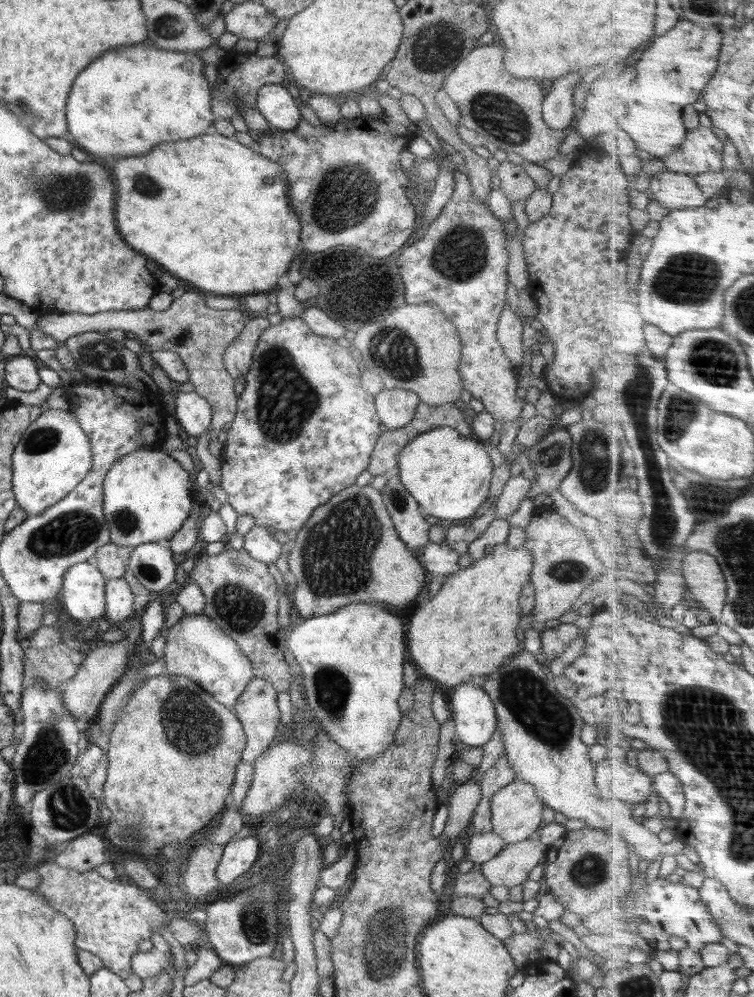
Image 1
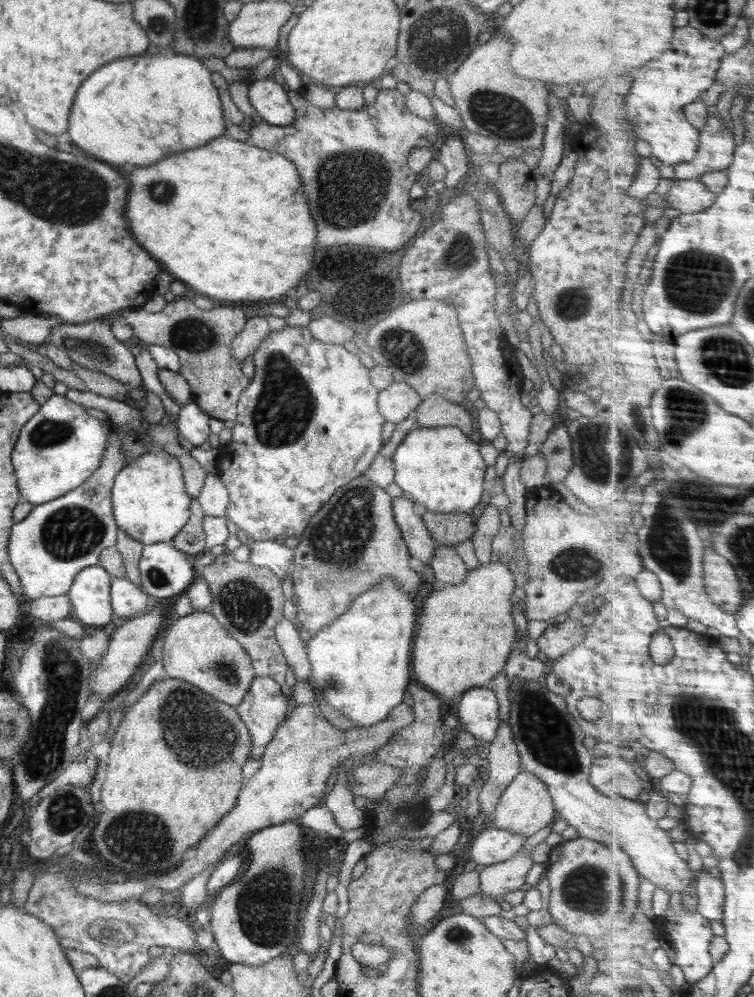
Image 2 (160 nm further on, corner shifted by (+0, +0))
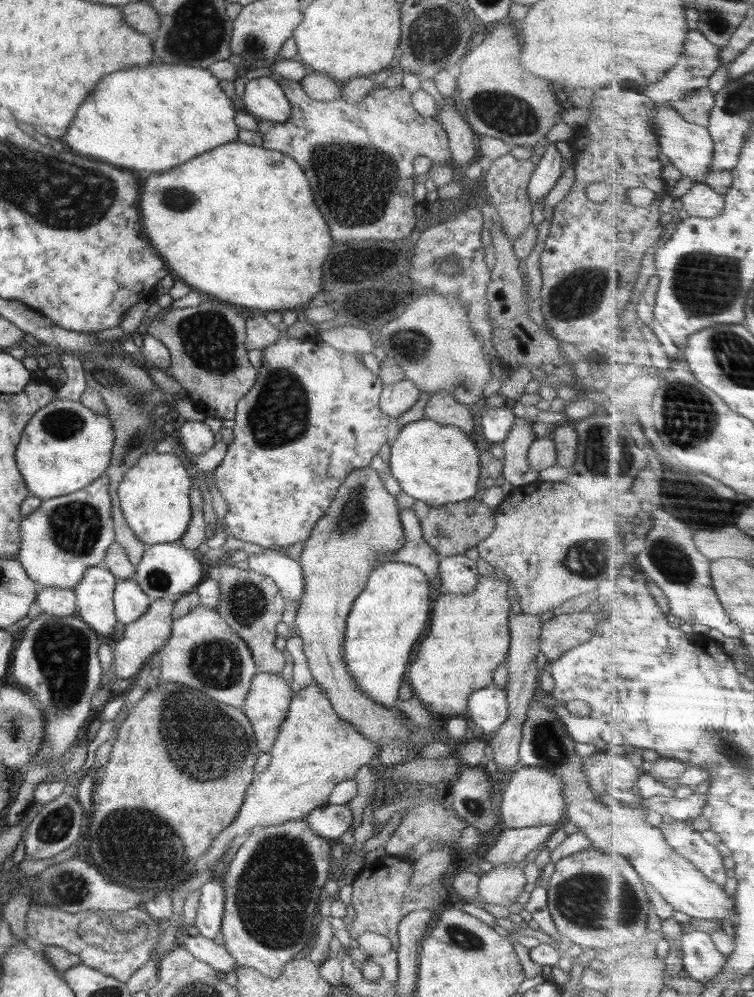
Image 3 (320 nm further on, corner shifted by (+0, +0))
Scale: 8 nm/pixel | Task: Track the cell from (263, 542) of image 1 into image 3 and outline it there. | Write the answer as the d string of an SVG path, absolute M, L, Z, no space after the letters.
M266 549L250 555L250 569L274 580L286 601L301 602L305 588L302 566L289 558L284 550Z

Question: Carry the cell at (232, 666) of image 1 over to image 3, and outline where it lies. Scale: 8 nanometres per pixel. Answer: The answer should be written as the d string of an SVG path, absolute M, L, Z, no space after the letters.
M199 604L188 614L174 619L170 638L161 648L161 678L165 682L186 684L208 694L213 700L243 711L253 676L257 673L251 650L216 609Z

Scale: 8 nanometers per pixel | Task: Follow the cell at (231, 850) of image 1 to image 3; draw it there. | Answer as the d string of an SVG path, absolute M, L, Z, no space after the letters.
M206 882L200 888L199 906L195 927L200 935L216 939L221 934L222 914L224 911L225 893L218 882Z

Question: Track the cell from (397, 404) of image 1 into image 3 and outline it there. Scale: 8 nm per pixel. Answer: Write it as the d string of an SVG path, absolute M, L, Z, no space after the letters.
M405 378L393 385L383 385L379 407L388 417L400 417L414 406L420 395L419 388L411 380Z

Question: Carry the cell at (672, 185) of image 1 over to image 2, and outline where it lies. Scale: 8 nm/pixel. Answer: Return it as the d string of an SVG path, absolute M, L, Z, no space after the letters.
M675 178L674 182L667 200L672 204L673 208L679 209L682 213L698 214L717 204L719 194L711 191L709 186L700 179L682 180Z

